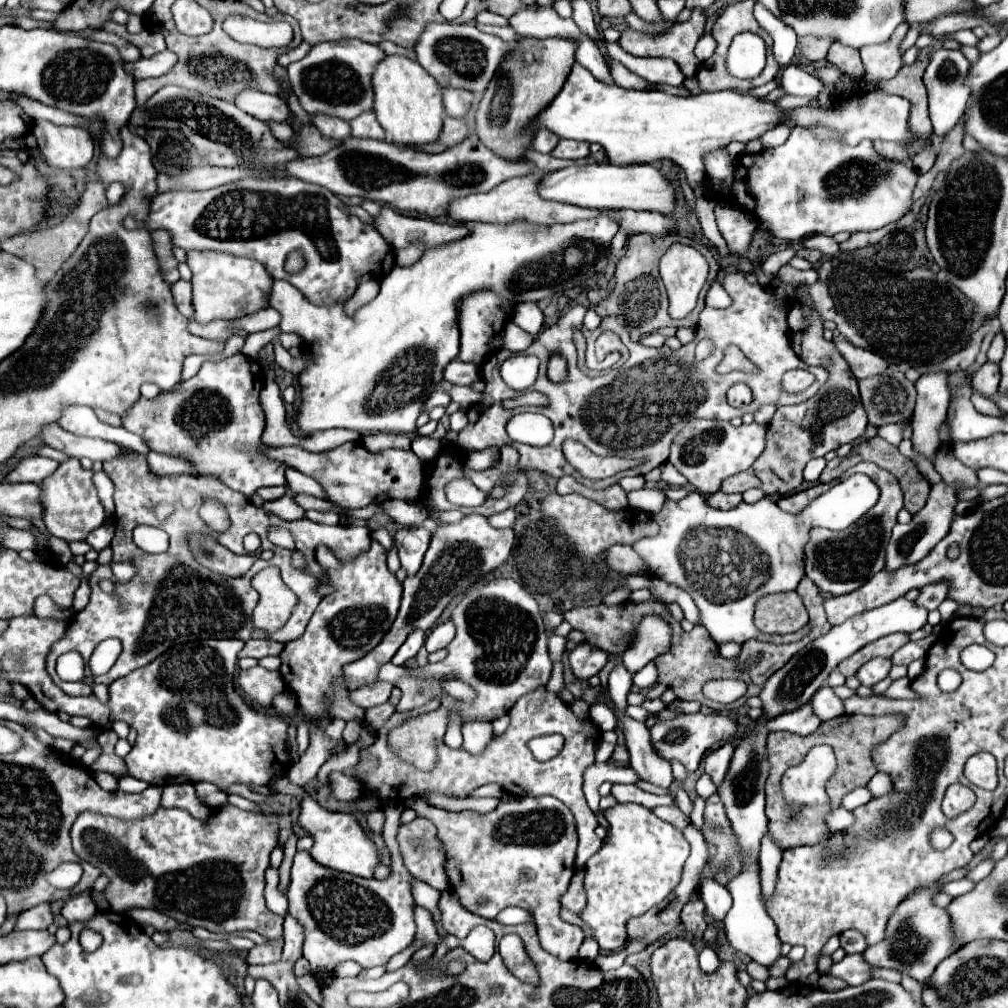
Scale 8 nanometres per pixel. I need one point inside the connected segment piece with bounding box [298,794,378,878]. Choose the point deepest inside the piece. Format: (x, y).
(340, 843)

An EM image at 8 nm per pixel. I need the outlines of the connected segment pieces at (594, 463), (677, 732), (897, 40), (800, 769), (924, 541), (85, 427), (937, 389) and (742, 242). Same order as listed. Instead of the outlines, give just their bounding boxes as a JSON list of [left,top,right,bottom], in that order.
[[562,440,642,478],[650,712,738,772],[860,22,908,90],[782,746,836,804],[886,482,958,570],[58,406,150,454],[910,372,950,462],[716,202,758,252]]

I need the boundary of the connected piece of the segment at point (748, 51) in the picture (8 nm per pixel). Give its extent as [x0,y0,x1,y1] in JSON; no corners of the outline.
[728,34,766,78]

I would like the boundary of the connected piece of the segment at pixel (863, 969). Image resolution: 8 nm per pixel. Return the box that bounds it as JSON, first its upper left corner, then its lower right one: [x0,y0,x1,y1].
[830,954,874,986]

